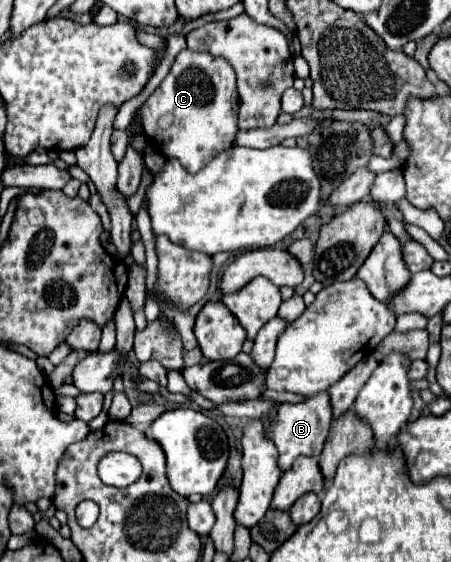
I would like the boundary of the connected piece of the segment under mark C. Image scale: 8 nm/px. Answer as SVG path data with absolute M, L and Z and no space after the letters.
M189 49L177 55L169 75L161 81L155 93L139 109L143 133L151 139L153 147L159 149L159 153L165 159L179 159L189 173L197 173L211 159L215 159L215 155L235 145L235 133L239 131L237 113L239 113L239 93L235 85L233 67L221 57L213 57L209 53L195 53Z

